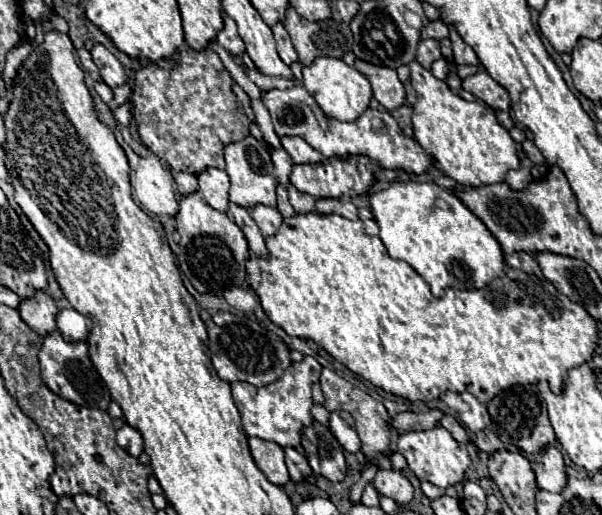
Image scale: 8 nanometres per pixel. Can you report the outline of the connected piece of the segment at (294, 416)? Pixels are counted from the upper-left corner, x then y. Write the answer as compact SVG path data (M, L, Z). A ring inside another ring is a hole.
M305 355L301 363L291 363L289 369L273 383L265 387L255 387L243 381L231 383L235 405L243 419L243 429L249 437L259 437L265 441L275 441L281 447L297 447L301 443L303 431L313 423L311 415L311 385L319 381L321 365L317 359Z

